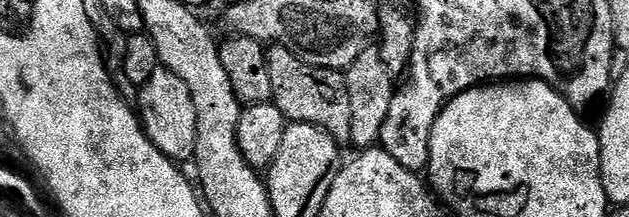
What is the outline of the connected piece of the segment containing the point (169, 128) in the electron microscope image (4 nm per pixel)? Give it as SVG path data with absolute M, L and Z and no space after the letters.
M163 66L150 76L149 82L140 86L139 117L141 124L156 149L160 149L172 162L190 162L195 151L196 108L189 87L177 75Z

